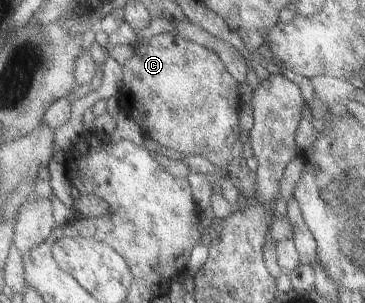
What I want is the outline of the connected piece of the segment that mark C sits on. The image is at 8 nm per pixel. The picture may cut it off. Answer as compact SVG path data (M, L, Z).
M176 29L138 43L136 52L122 63L121 70L121 88L117 91L119 111L124 111L123 114L129 119L134 119L140 125L141 133L160 146L186 156L202 157L220 168L228 163L231 146L242 131L238 124L241 103L235 79L210 49L187 41L181 29Z

